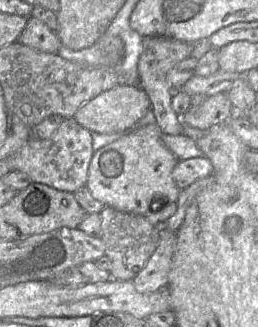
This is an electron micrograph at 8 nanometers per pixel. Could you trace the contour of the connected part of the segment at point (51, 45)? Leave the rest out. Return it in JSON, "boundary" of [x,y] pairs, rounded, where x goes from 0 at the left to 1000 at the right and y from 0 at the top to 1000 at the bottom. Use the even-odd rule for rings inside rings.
{"boundary":[[[109,52],[105,73],[62,128],[202,165],[225,165],[240,141],[221,101],[132,52]]]}

